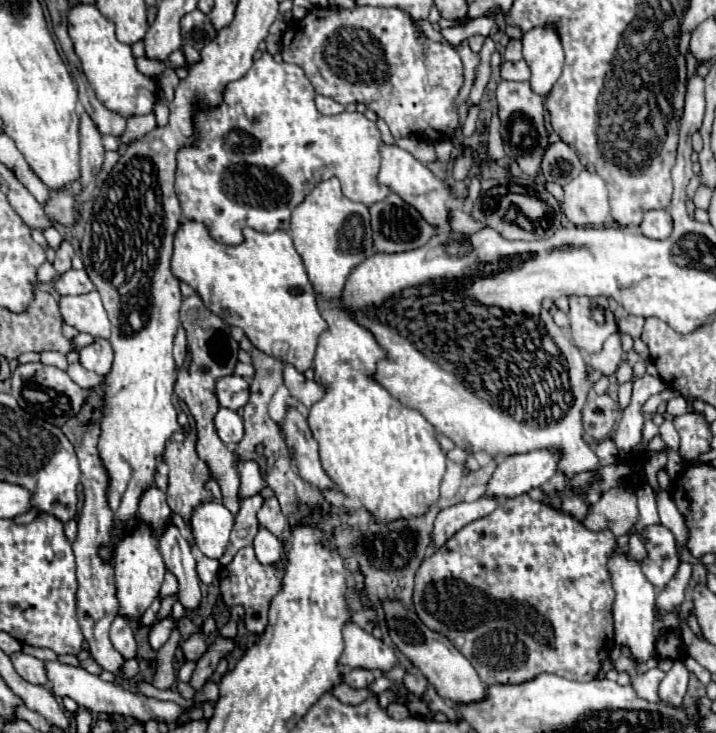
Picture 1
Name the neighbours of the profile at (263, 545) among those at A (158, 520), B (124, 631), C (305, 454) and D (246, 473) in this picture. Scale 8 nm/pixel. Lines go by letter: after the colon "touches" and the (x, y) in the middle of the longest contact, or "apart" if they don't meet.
A: apart
B: apart
C: apart
D: apart

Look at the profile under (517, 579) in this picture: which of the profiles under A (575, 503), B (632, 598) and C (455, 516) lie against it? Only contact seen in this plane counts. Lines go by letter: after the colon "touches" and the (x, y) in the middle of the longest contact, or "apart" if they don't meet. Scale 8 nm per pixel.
A: touches (571, 515)
B: touches (614, 596)
C: touches (470, 522)

